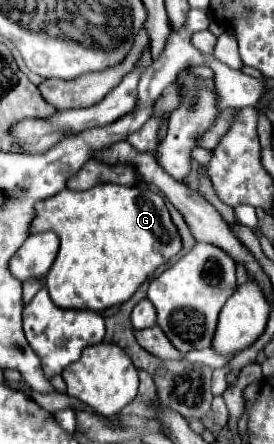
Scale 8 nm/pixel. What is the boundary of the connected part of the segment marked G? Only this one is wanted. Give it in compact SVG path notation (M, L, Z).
M105 183L89 191L63 189L61 193L37 203L37 221L33 221L33 233L41 231L55 231L61 239L61 251L47 273L49 295L61 309L89 309L101 313L109 307L121 305L131 299L149 277L153 277L157 267L165 265L183 249L179 231L171 221L163 197L147 187L143 189L141 185L123 187Z

